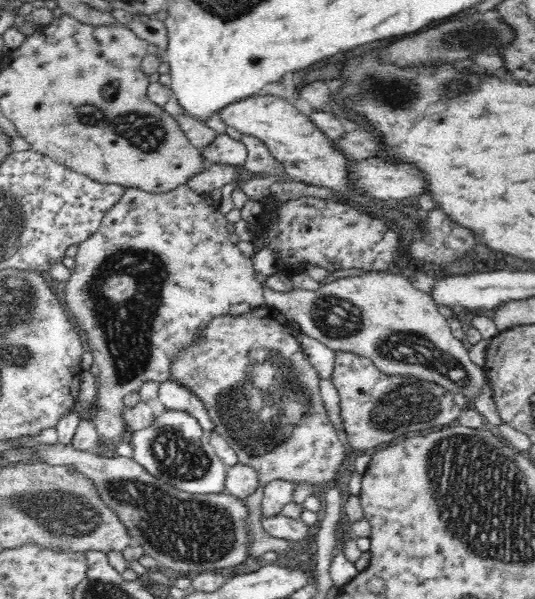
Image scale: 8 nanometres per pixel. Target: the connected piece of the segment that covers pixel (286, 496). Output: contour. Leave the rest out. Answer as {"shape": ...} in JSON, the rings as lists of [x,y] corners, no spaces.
{"shape":[[[272,481],[263,485],[259,505],[260,520],[279,516],[282,508],[292,501],[296,484],[290,481]]]}

